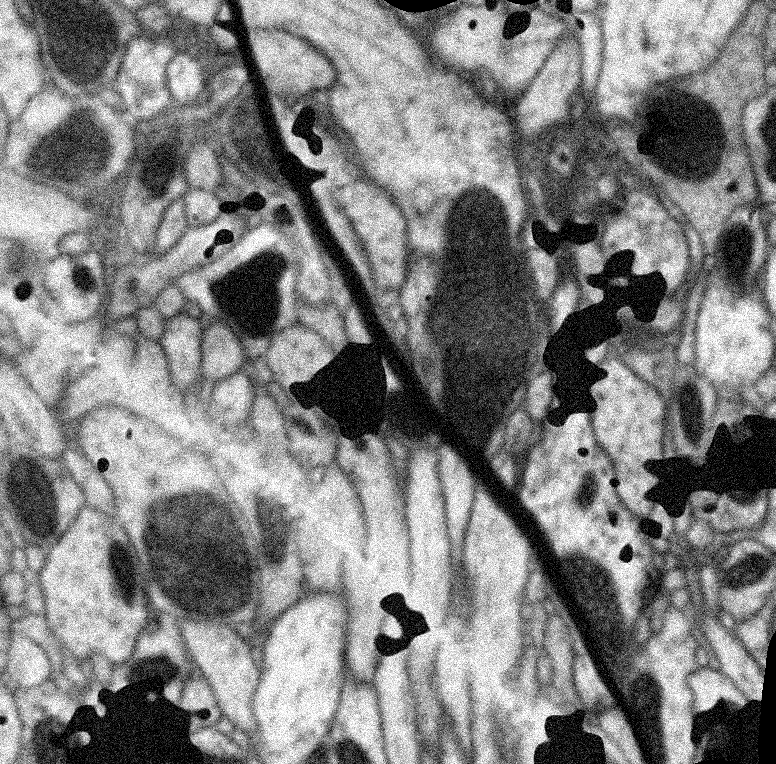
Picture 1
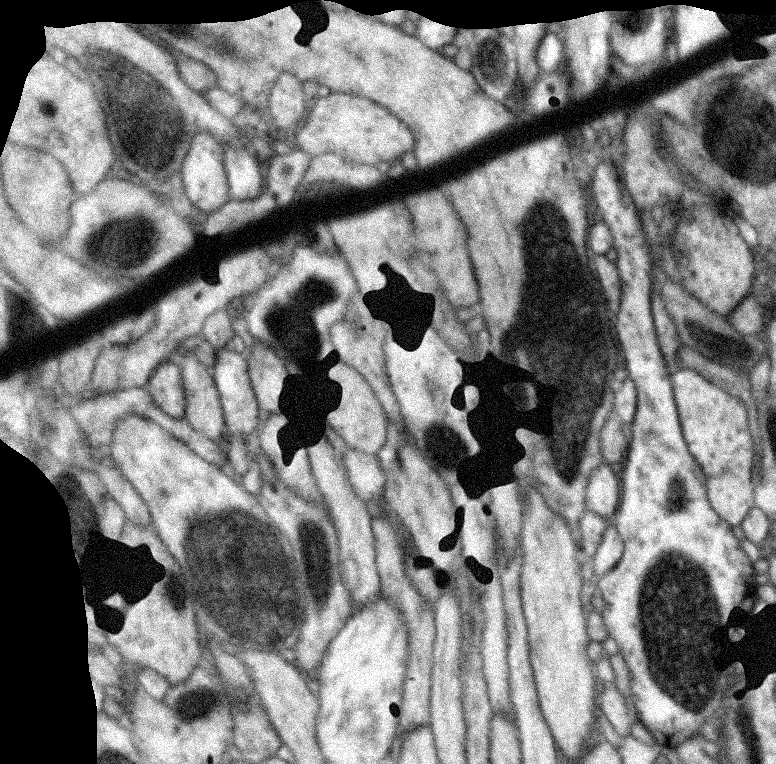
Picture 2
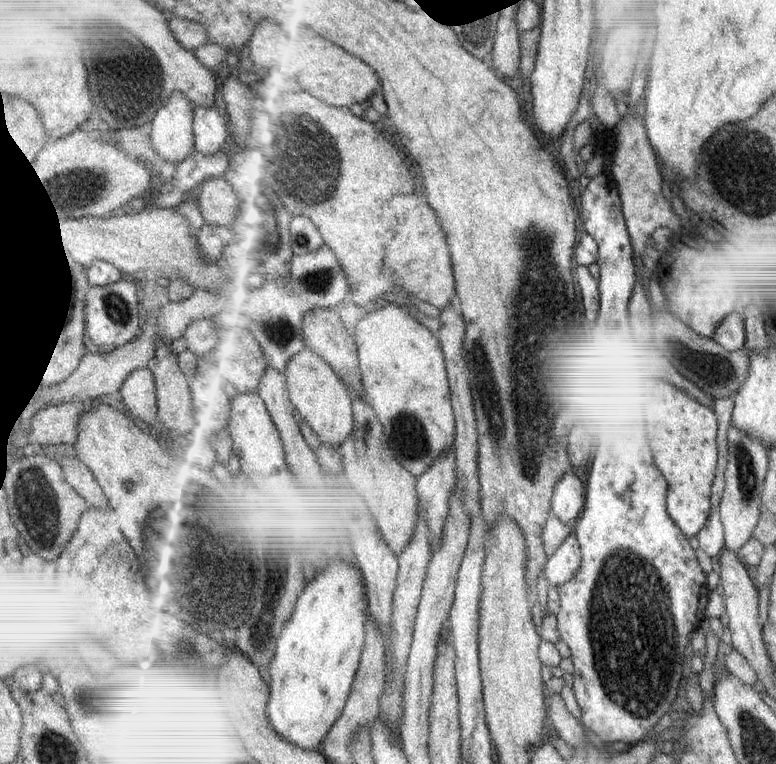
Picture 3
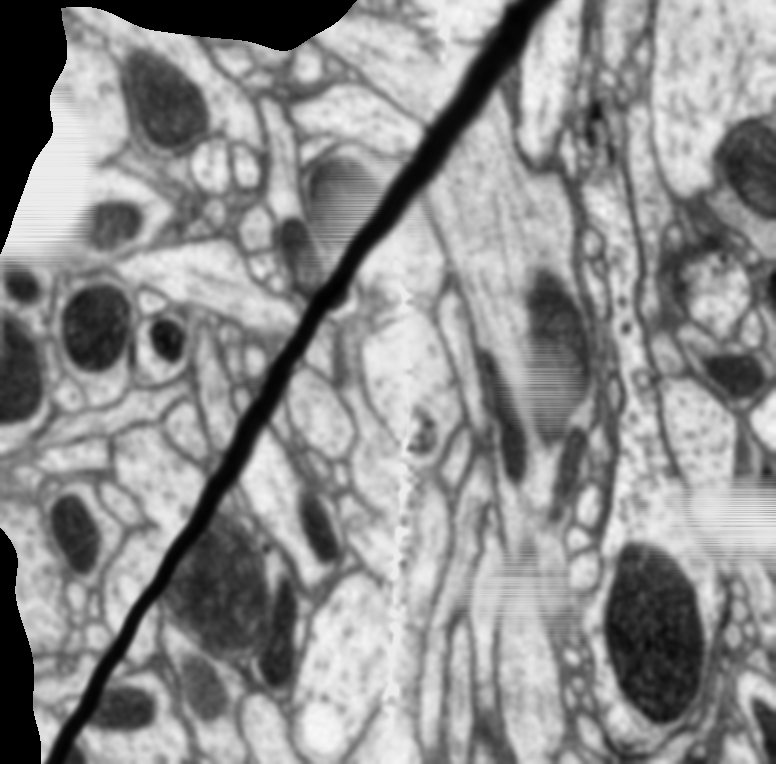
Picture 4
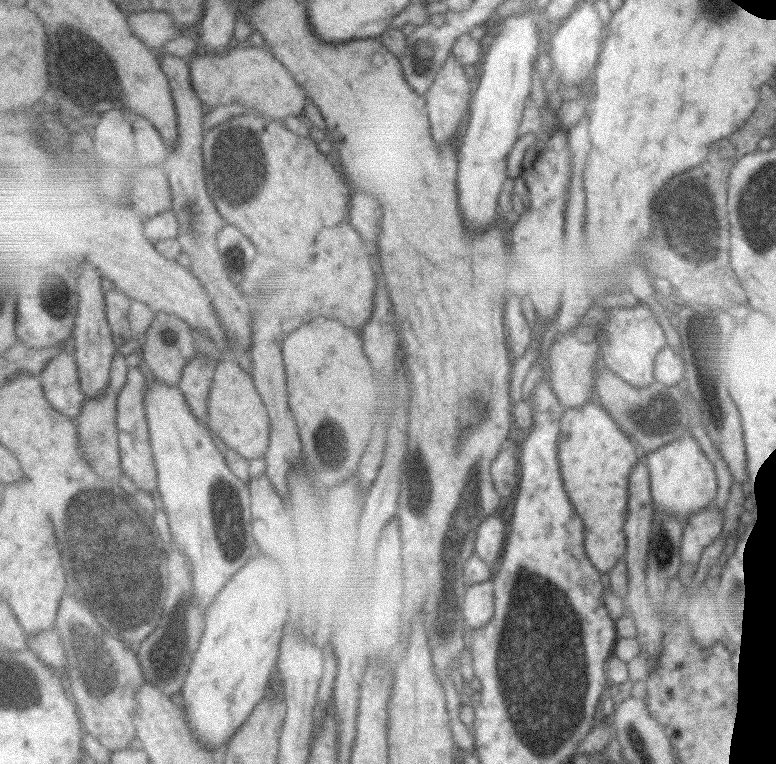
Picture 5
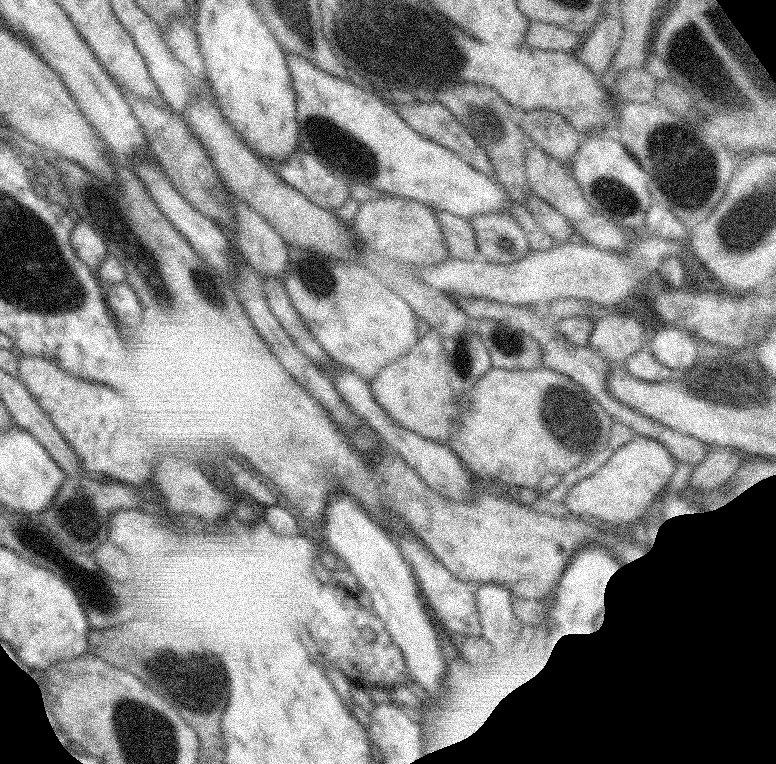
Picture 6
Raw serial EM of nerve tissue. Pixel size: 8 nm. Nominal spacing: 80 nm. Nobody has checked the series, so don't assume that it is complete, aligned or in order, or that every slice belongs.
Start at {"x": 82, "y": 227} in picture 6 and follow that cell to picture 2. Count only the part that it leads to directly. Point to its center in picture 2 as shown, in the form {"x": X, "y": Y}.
{"x": 611, "y": 554}

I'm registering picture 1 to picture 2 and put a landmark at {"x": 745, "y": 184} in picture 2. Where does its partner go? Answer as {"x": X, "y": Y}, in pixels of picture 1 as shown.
{"x": 688, "y": 186}

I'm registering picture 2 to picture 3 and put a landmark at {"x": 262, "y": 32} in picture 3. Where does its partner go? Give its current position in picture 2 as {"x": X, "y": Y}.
{"x": 285, "y": 75}

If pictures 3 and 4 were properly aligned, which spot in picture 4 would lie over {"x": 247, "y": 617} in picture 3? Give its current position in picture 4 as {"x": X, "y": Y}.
{"x": 261, "y": 643}

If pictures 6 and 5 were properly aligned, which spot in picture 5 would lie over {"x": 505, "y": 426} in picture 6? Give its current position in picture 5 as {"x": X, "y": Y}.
{"x": 291, "y": 199}

